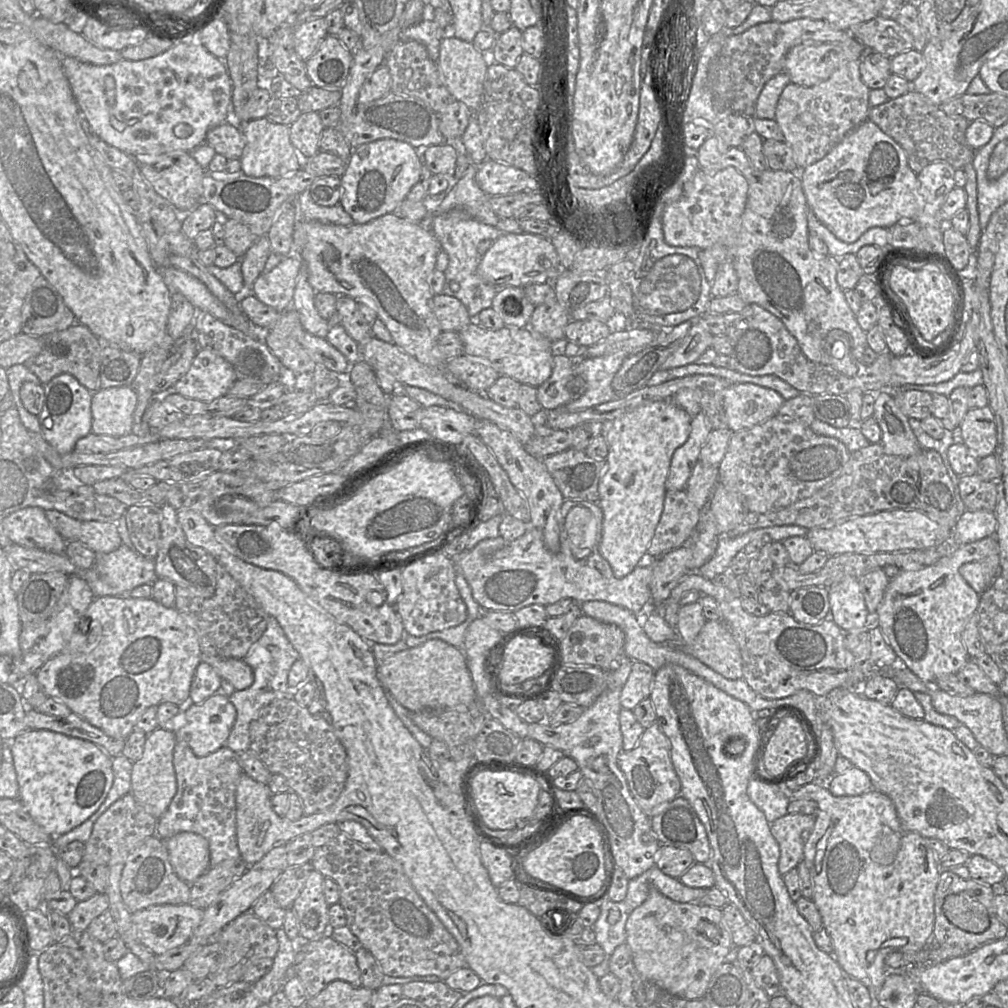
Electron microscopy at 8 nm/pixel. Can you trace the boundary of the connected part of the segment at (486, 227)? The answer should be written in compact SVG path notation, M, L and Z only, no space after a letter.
M447 138L445 144L452 146L458 153L454 177L456 184L451 191L461 192L466 204L458 209L440 214L431 214L420 222L429 228L438 239L441 249L447 253L448 264L445 274L443 294L459 299L467 308L469 316L476 318L484 309L491 308L497 288L485 282L478 274L480 256L478 245L485 240L495 241L509 232L496 228L499 217L489 203L490 195L486 194L477 184L477 164L469 157L461 138Z

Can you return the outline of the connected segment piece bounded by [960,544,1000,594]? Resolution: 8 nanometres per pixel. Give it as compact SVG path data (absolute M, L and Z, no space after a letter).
M999 544L997 548L996 553L981 560L966 563L960 568L960 574L978 594L987 590L1000 574Z

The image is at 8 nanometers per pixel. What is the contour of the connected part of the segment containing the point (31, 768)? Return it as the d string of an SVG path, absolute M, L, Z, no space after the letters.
M27 730L7 746L19 784L18 800L52 837L69 832L92 817L114 784L114 757L92 742L50 730Z

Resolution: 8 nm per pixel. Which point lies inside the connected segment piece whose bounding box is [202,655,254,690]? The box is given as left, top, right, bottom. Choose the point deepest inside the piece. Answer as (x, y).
(240, 675)

